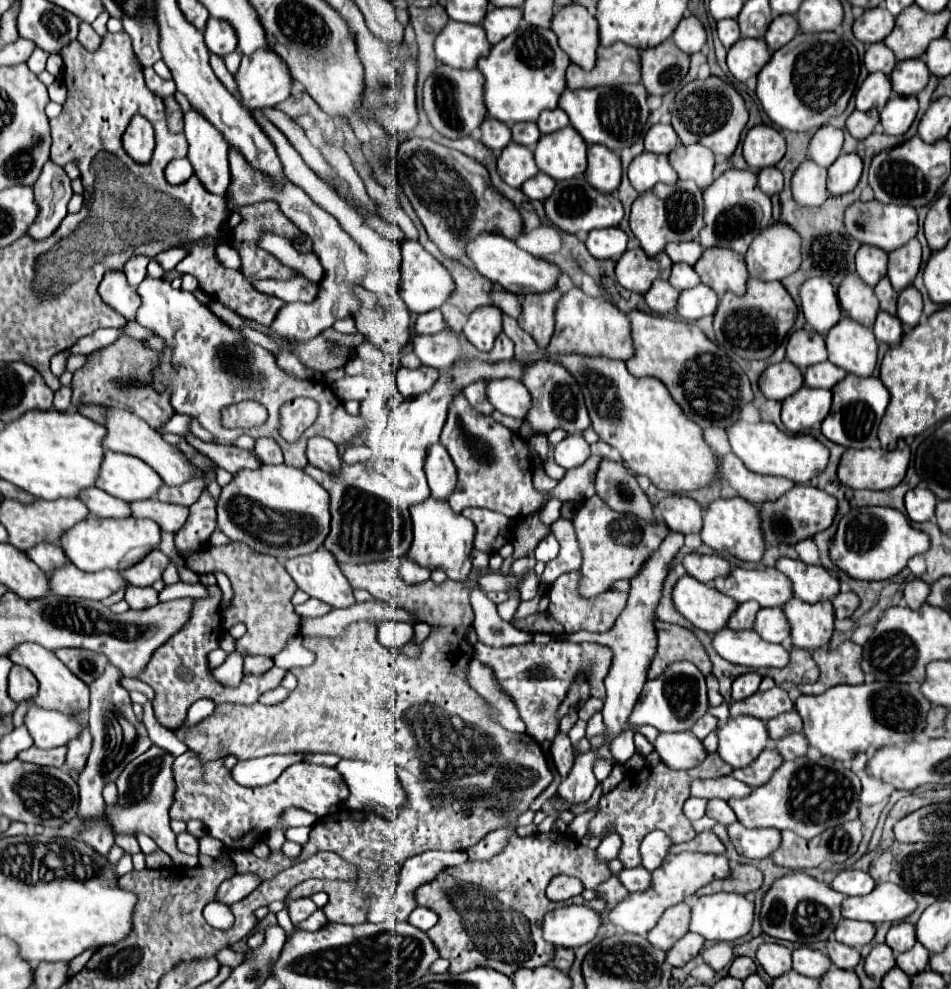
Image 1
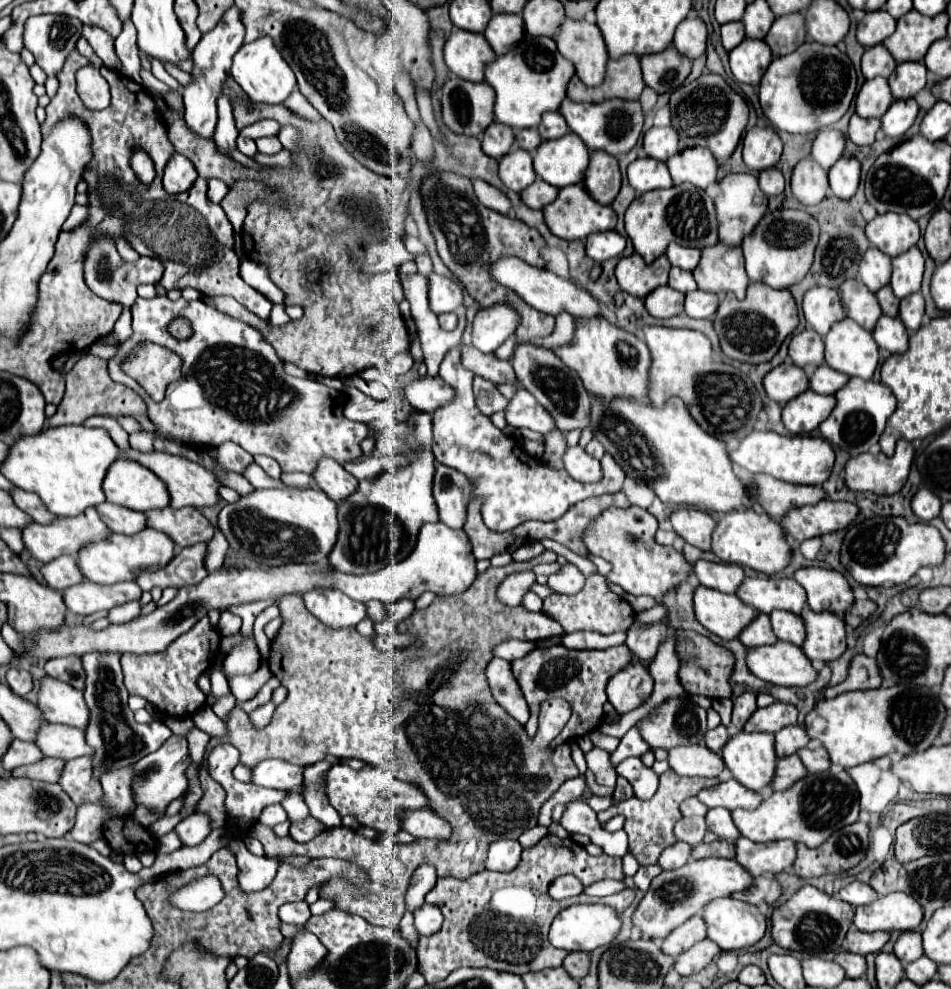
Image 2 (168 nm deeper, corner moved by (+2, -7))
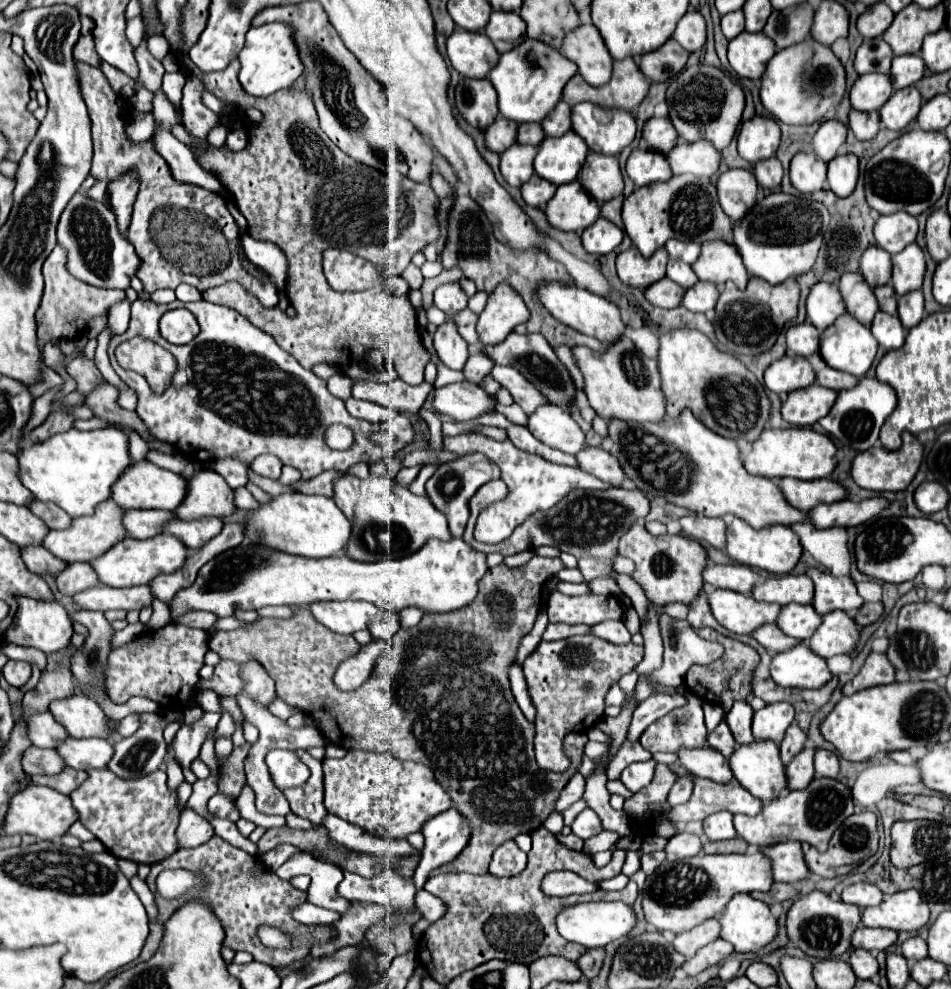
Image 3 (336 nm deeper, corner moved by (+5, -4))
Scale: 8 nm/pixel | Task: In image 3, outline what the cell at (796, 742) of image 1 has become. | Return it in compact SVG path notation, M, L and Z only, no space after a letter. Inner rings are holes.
M816 750L814 766L816 766L818 776L836 778L836 774L838 774L838 756L830 750Z

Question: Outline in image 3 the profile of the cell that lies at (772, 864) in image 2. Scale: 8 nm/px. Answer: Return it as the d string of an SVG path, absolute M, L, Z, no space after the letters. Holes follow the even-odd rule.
M788 840L788 842L778 842L772 846L762 846L758 850L772 860L774 882L794 884L794 882L810 876L806 864L804 864L800 842Z

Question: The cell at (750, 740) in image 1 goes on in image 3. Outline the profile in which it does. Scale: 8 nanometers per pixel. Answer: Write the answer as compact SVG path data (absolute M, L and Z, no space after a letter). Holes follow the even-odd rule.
M754 740L736 746L728 762L734 778L762 802L774 800L786 788L784 764L780 762L778 744L772 740Z

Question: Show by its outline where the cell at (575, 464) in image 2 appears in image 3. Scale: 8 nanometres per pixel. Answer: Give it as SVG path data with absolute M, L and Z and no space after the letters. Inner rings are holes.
M584 448L576 454L576 460L578 460L580 470L584 470L604 482L610 482L614 486L618 486L624 478L624 472L622 472L620 464L616 464L616 458L602 448Z

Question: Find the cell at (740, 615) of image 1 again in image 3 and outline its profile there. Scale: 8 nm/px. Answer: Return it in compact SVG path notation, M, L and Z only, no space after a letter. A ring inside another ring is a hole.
M764 624L752 632L752 638L758 640L770 654L784 652L784 648L792 648L792 644L798 644L800 640L792 640L776 624Z

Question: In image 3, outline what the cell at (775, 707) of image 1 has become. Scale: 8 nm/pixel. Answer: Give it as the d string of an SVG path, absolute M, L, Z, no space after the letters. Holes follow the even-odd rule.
M788 702L766 704L762 710L754 712L752 732L756 740L774 740L780 744L786 728L794 722L794 708Z

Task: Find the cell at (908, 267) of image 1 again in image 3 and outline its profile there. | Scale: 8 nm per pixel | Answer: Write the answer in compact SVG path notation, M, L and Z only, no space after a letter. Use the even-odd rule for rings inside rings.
M908 244L902 252L894 254L892 264L894 264L892 286L898 296L922 288L926 262L924 262L924 252L920 250L918 244Z

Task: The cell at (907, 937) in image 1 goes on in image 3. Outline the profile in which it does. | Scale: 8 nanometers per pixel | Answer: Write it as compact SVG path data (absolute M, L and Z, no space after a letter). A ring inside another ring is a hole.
M912 936L908 940L904 940L900 944L900 954L908 960L908 962L916 962L920 958L928 956L928 948L926 948L926 940L920 936Z

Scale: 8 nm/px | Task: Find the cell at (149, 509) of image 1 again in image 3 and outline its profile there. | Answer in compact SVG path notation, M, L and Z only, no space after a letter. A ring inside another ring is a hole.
M206 516L200 520L180 520L180 518L172 518L164 524L164 532L176 536L182 544L186 544L186 548L196 550L200 544L206 544L212 536L220 534L222 530L222 520L214 518L214 516Z

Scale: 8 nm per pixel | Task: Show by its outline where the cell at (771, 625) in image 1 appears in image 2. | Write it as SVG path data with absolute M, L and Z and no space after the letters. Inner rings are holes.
M775 609L771 613L771 625L773 625L775 635L781 641L789 641L793 645L803 645L803 639L807 637L805 627L803 627L803 619L799 619L797 613Z

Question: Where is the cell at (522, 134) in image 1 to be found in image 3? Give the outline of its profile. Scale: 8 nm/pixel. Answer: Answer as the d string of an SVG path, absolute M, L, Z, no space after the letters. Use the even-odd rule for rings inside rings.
M520 124L518 130L518 142L538 146L544 140L544 130L540 124Z

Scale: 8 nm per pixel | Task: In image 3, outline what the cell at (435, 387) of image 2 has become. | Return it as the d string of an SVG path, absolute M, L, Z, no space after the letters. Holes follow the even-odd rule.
M460 382L460 384L448 384L448 386L442 386L442 388L436 388L432 406L438 414L450 416L452 420L470 420L470 418L476 418L484 412L492 412L494 410L494 398L490 398L478 384Z

